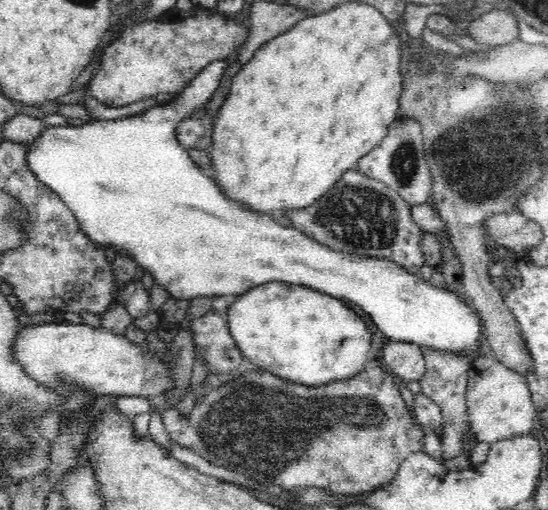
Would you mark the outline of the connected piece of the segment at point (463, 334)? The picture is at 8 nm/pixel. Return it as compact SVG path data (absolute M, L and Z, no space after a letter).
M226 59L209 63L165 106L151 107L138 115L118 120L92 120L80 127L54 126L50 127L50 129L46 129L44 133L40 133L40 137L38 137L36 141L26 143L26 147L28 147L28 153L26 153L28 168L32 168L32 172L34 172L34 176L36 176L38 180L58 193L58 196L62 198L62 201L68 206L68 209L74 212L80 227L82 230L86 231L86 235L88 235L92 241L98 241L100 245L112 245L112 247L118 249L120 253L132 255L132 257L136 259L136 263L138 263L142 269L146 269L148 273L152 273L154 279L156 279L162 287L168 289L168 293L170 293L170 297L172 298L190 300L193 297L206 296L212 298L215 295L233 295L238 297L257 285L270 283L271 281L283 281L288 284L303 285L304 287L318 290L320 293L325 293L336 299L348 299L351 303L356 303L362 311L370 315L374 324L378 327L378 330L386 335L386 337L390 337L391 342L409 342L419 346L426 345L432 350L452 352L452 354L461 357L465 357L471 353L472 355L476 355L476 353L482 354L483 348L481 349L480 339L482 337L483 320L480 315L478 315L476 309L470 307L470 305L466 303L466 300L464 300L466 295L462 296L456 294L456 292L446 290L446 288L438 288L432 285L430 280L421 278L419 274L408 272L408 270L402 268L402 266L396 262L387 259L362 257L361 255L354 255L348 252L339 252L338 250L330 249L327 245L322 245L314 241L304 232L298 231L294 227L282 226L274 221L268 214L252 211L245 207L245 205L226 197L225 193L221 192L218 184L209 173L206 173L194 163L194 160L189 156L187 150L178 142L178 138L176 138L176 127L182 124L187 118L192 118L194 113L198 113L198 109L202 109L204 104L210 101L210 97L214 95L214 91L216 91L218 85L220 85L222 75L224 75L224 71L226 71L227 67L228 61Z

